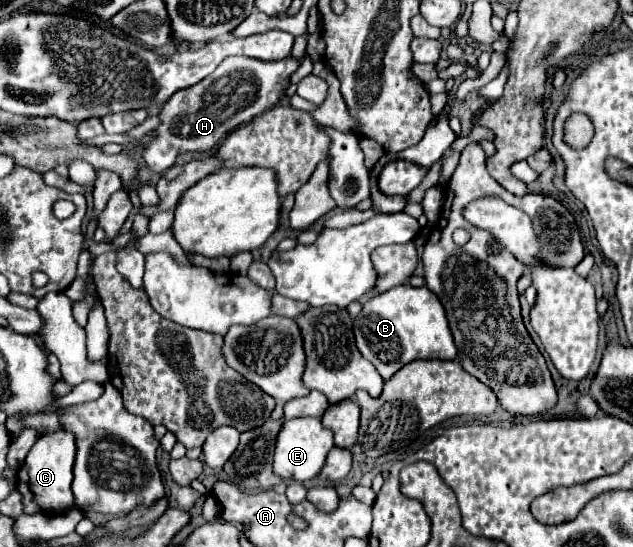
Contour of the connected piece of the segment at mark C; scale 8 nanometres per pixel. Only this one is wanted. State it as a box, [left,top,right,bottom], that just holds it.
[18,431,76,513]

